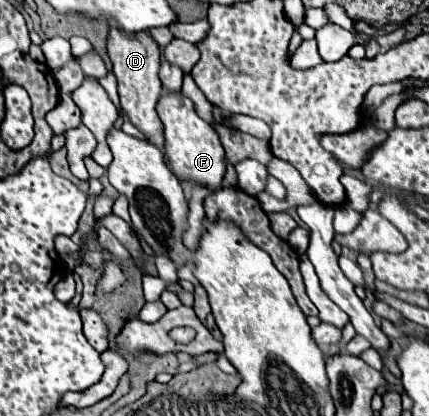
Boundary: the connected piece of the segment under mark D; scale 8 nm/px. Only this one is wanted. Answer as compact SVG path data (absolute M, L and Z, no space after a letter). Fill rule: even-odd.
M110 23L110 37L108 37L108 55L114 63L114 73L118 79L118 95L120 95L120 105L124 113L128 115L128 121L140 129L146 139L156 145L158 149L164 147L164 131L162 131L162 121L156 113L156 103L162 95L162 85L158 79L158 69L160 69L160 49L158 45L150 39L148 33L136 33L128 35L114 27Z

